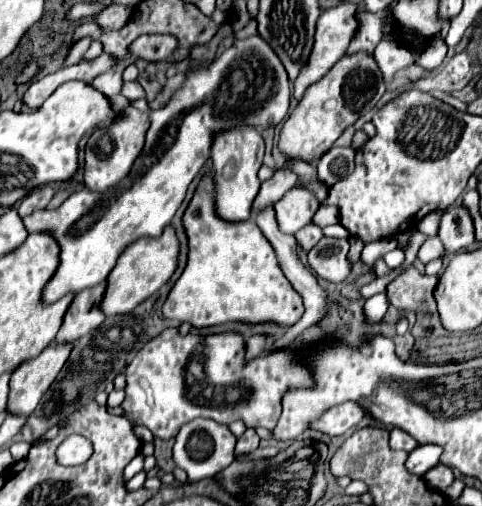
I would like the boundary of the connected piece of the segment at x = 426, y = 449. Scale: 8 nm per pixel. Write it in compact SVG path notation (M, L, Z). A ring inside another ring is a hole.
M419 445L419 447L415 447L415 451L409 453L407 469L411 473L423 477L429 469L439 465L441 453L443 453L443 449L439 445Z

